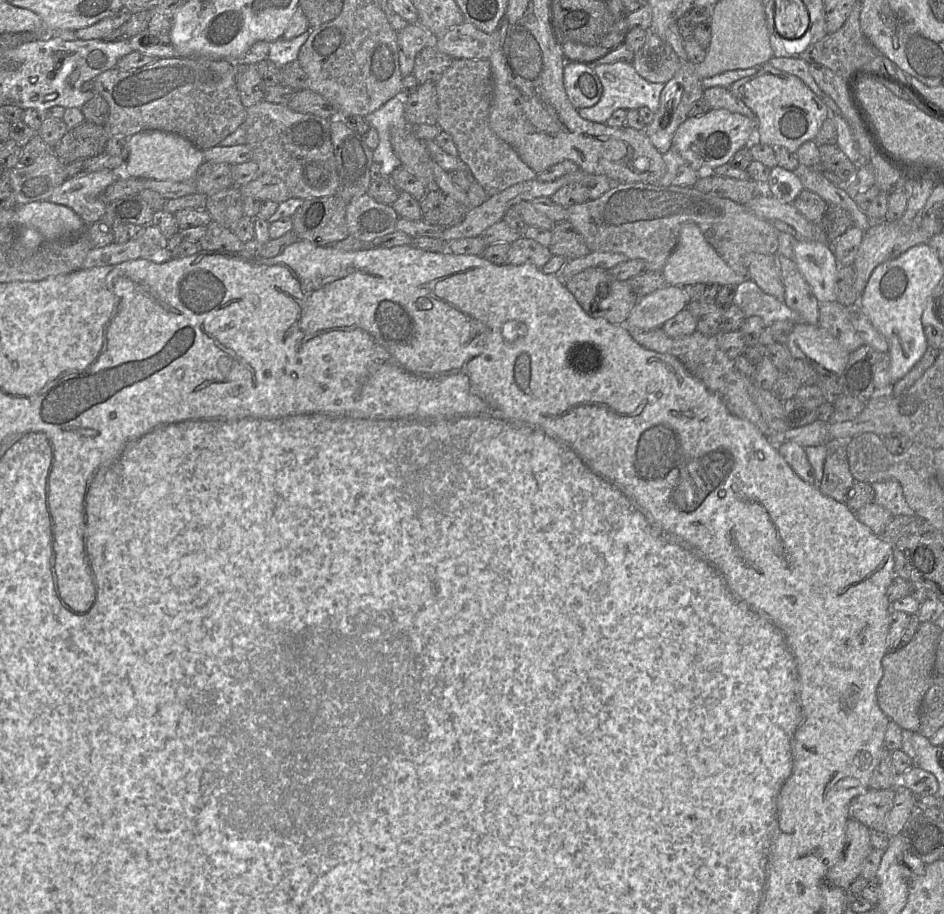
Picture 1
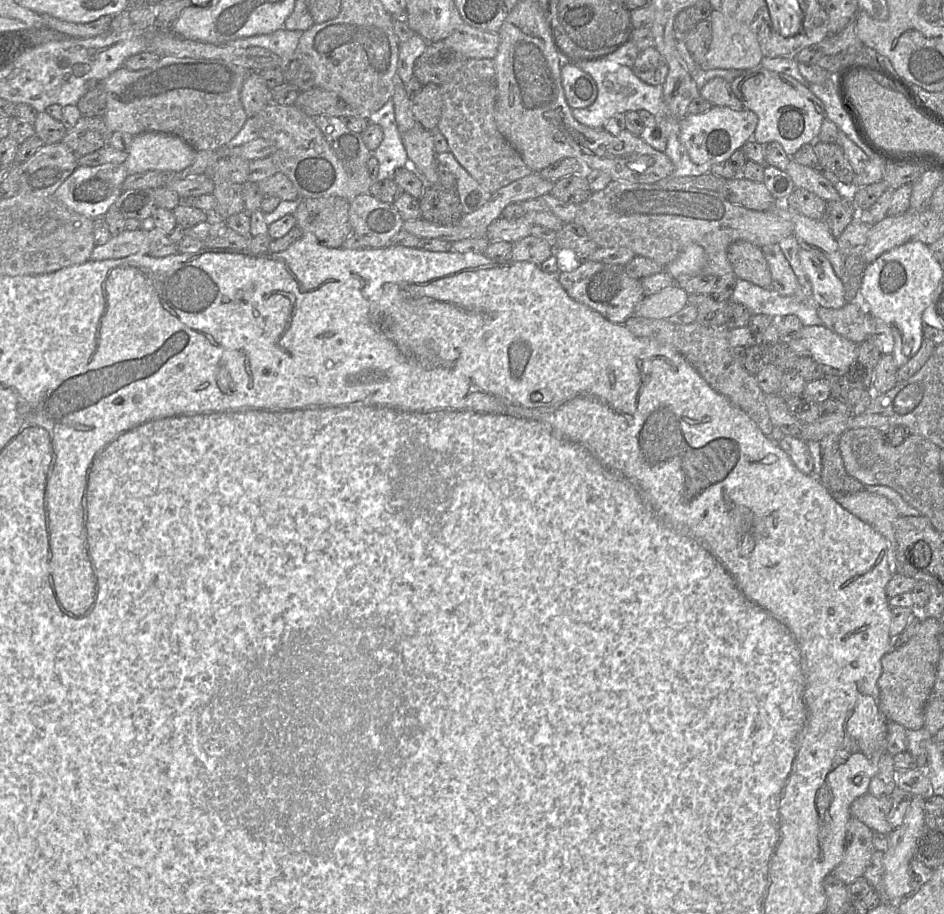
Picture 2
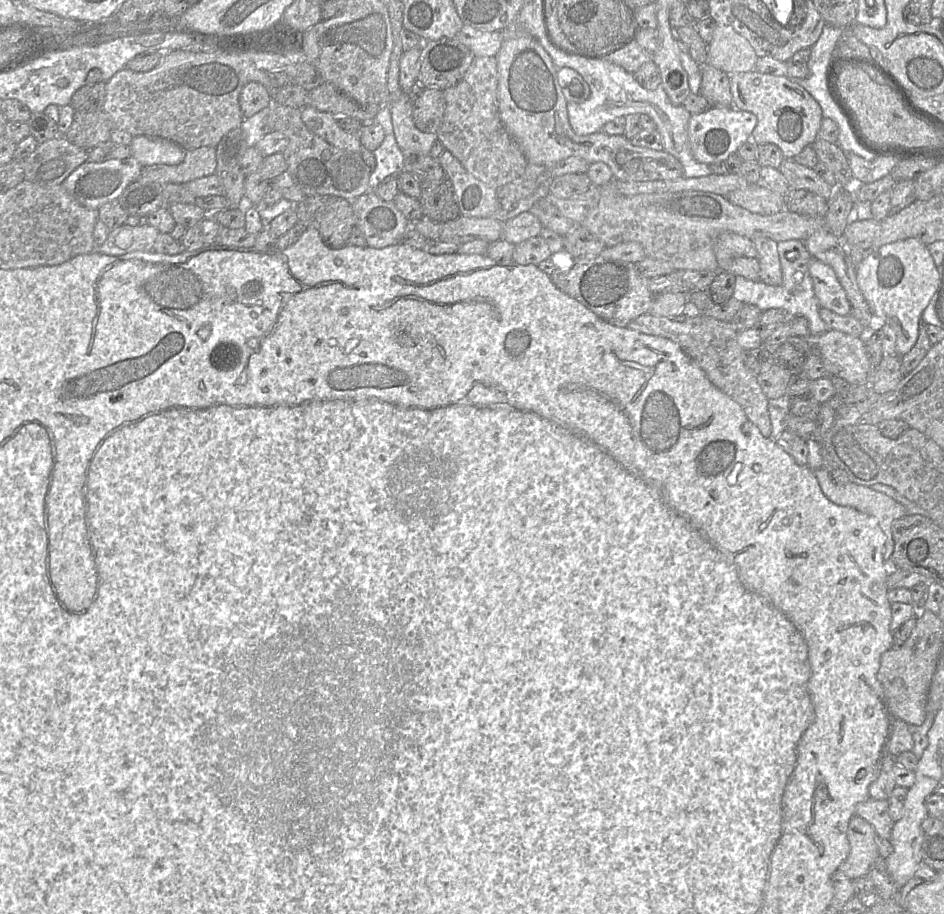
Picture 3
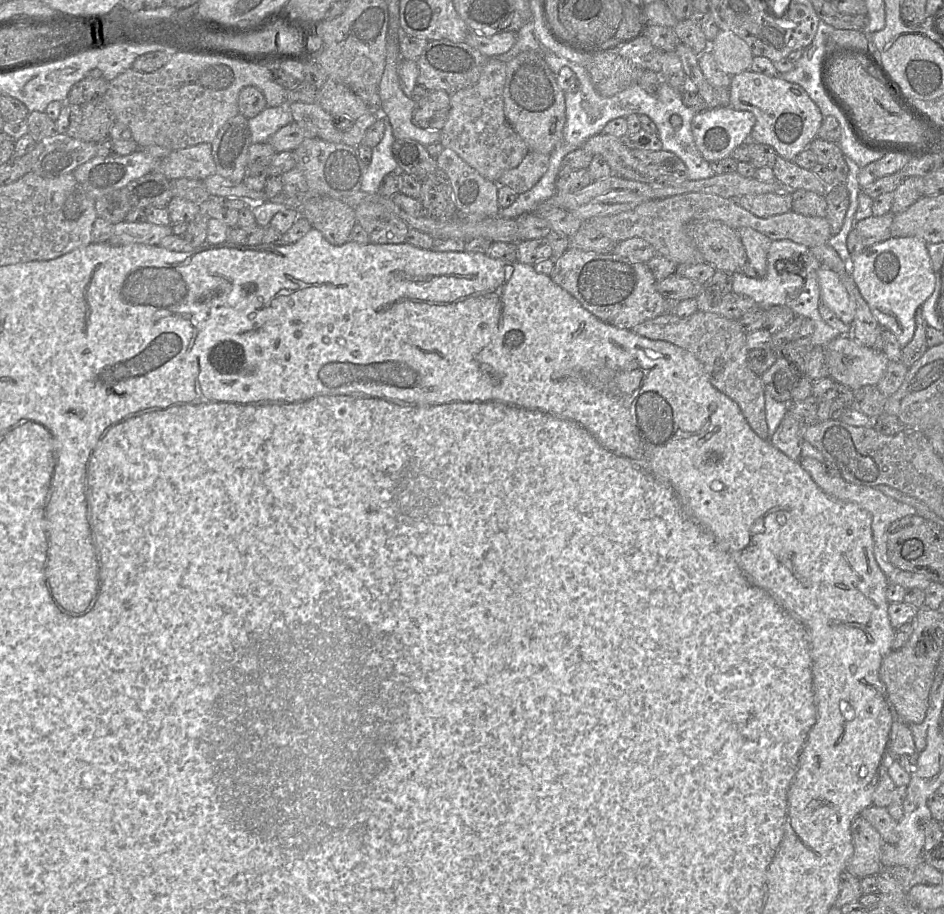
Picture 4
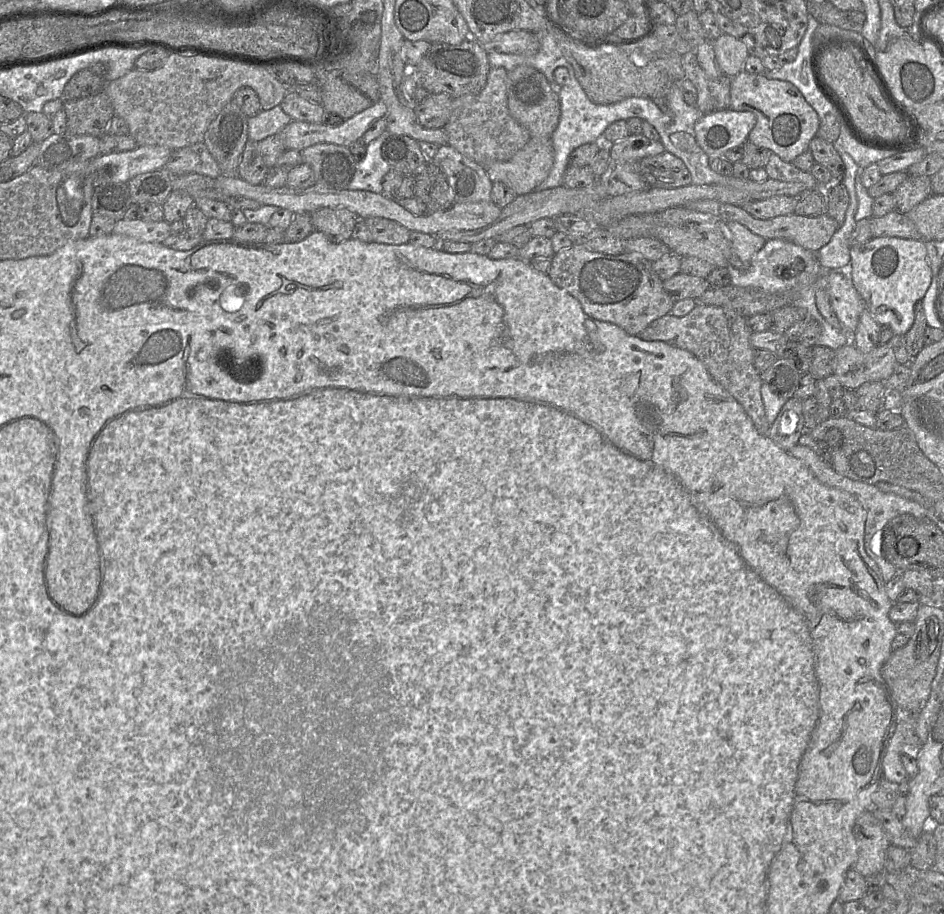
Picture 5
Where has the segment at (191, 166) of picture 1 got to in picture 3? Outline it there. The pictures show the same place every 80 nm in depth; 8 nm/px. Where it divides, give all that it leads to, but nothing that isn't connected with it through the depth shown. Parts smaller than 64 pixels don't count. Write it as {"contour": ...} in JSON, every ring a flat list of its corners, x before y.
{"contour":[[135,136,130,144,131,156,142,167,155,164,178,165,186,151,178,144,159,137]]}

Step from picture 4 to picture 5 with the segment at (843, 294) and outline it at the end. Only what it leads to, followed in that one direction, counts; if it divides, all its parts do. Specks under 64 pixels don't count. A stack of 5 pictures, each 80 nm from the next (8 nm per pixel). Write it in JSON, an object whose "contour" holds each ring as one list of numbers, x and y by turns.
{"contour":[[827,272,827,290,833,311,842,329,853,334,866,303,854,287,851,279,841,272]]}

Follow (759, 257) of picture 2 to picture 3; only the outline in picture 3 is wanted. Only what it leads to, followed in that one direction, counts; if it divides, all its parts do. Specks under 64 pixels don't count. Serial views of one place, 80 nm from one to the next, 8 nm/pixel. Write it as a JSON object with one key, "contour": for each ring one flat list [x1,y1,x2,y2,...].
{"contour":[[722,232,714,242,714,253,720,271,753,281,760,280,758,254,750,238,734,232]]}

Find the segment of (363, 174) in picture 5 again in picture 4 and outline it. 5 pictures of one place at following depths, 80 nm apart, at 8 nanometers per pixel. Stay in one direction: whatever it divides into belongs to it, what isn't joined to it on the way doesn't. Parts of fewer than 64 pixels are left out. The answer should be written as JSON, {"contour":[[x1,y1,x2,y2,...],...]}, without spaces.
{"contour":[[383,115,385,132,381,141,372,148,372,158,367,165,361,181,361,191,378,193,383,177,390,172,398,172,398,166,392,155,392,144,395,140,391,124]]}

